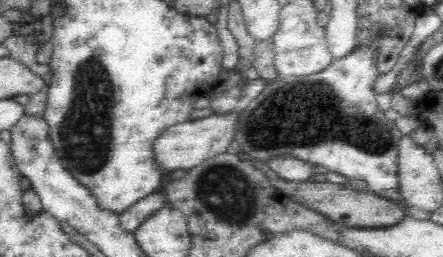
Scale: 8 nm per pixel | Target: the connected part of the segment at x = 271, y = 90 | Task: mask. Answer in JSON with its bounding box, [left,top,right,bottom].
[208,49,402,204]

